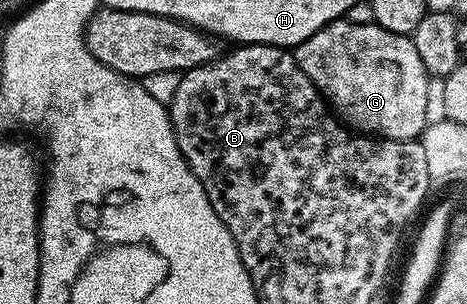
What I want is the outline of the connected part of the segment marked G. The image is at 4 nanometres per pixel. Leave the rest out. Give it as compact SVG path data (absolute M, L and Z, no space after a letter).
M338 20L319 28L315 36L307 36L307 40L303 40L292 51L292 55L346 127L378 139L412 142L421 138L427 127L424 117L427 86L431 76L423 68L423 60L419 60L419 52L415 52L415 44L410 35L387 31L376 22L349 23Z

